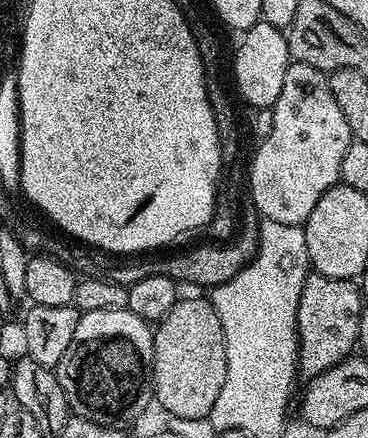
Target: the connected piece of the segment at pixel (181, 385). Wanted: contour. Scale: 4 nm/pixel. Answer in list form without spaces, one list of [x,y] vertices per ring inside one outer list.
[[[188,297],[177,300],[169,313],[155,326],[152,342],[154,355],[152,356],[152,388],[155,404],[160,404],[168,413],[173,413],[176,419],[207,418],[218,391],[226,378],[226,343],[224,342],[222,323],[214,311],[211,300],[200,297]]]

